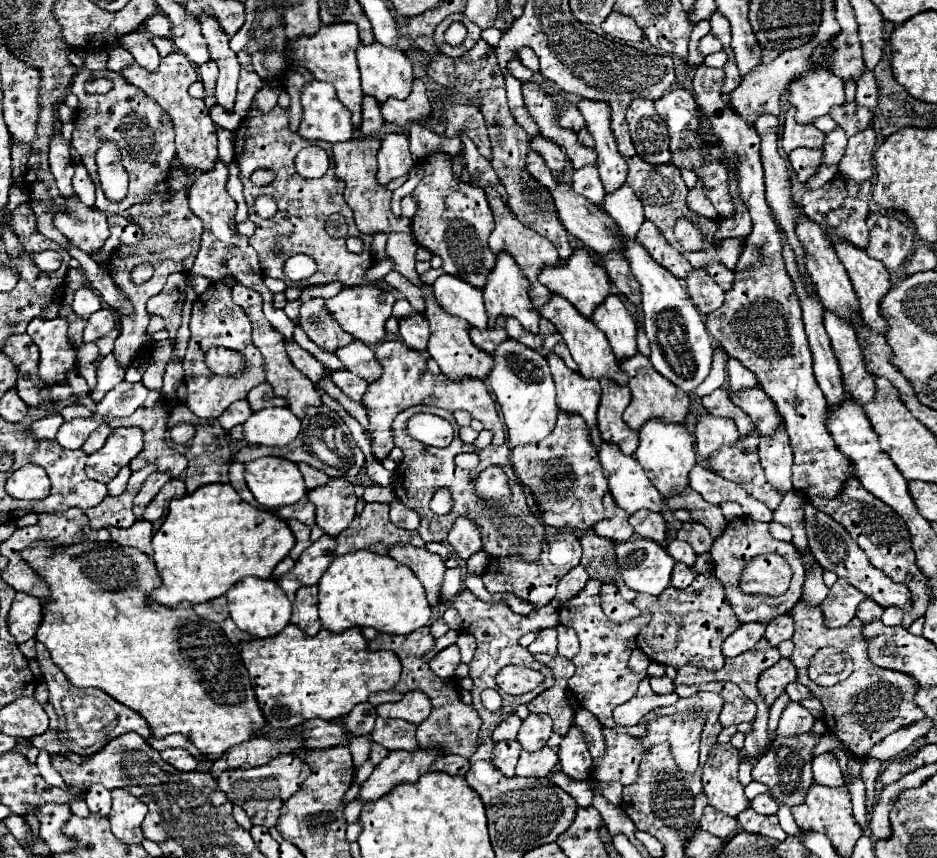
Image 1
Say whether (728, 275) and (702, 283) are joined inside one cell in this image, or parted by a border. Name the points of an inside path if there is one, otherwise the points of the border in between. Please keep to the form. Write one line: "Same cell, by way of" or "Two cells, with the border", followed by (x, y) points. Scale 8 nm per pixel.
Two cells, with the border (703, 268), (725, 293)

